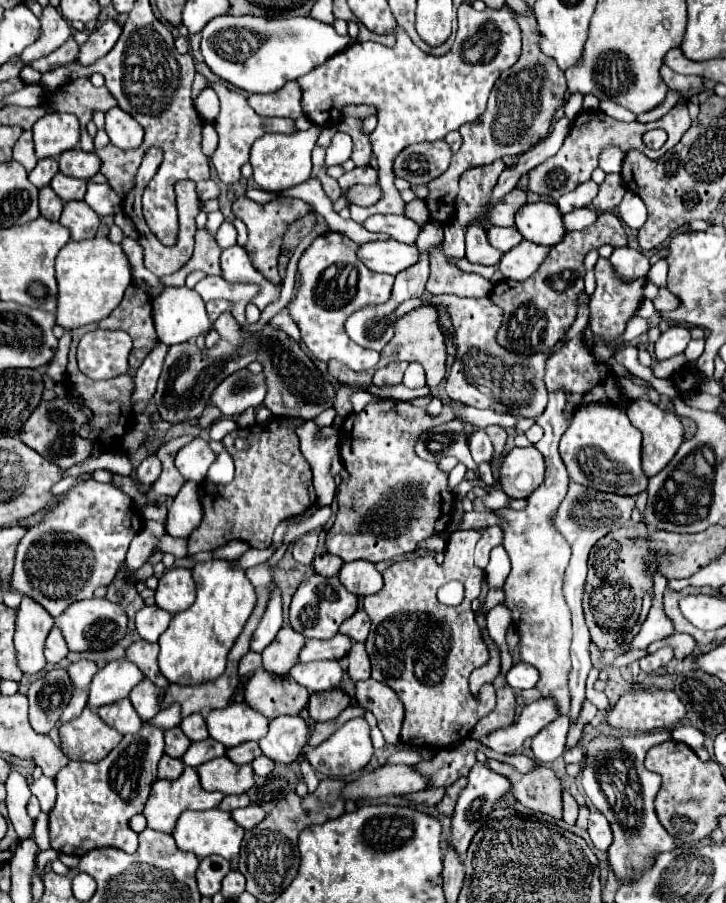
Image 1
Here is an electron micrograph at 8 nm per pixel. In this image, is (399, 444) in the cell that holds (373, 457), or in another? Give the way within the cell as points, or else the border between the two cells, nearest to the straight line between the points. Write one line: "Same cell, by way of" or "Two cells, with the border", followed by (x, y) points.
Same cell, by way of (386, 451)

